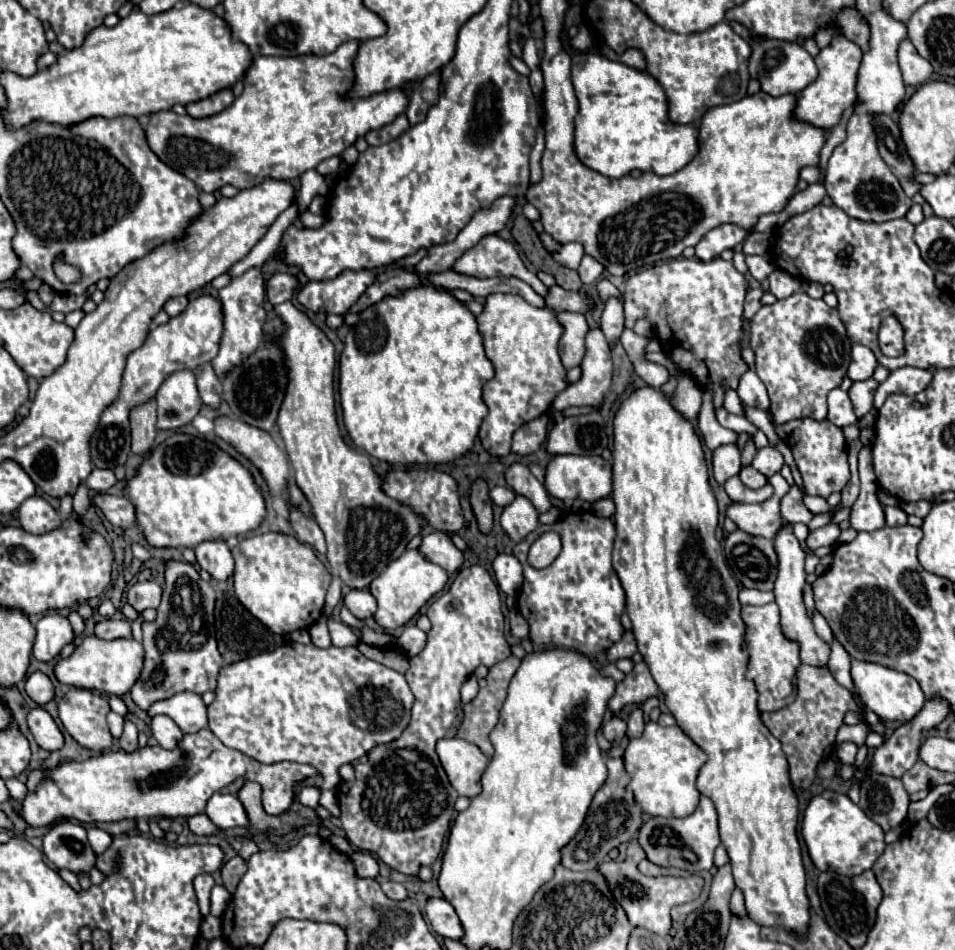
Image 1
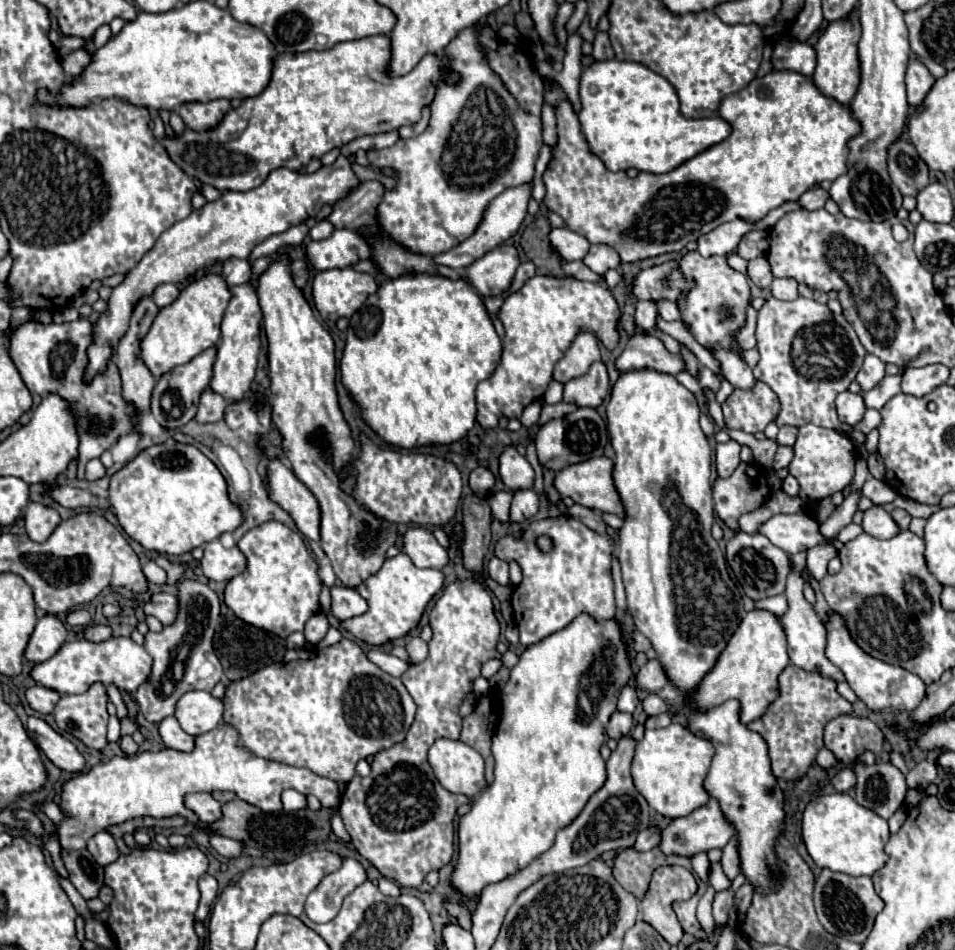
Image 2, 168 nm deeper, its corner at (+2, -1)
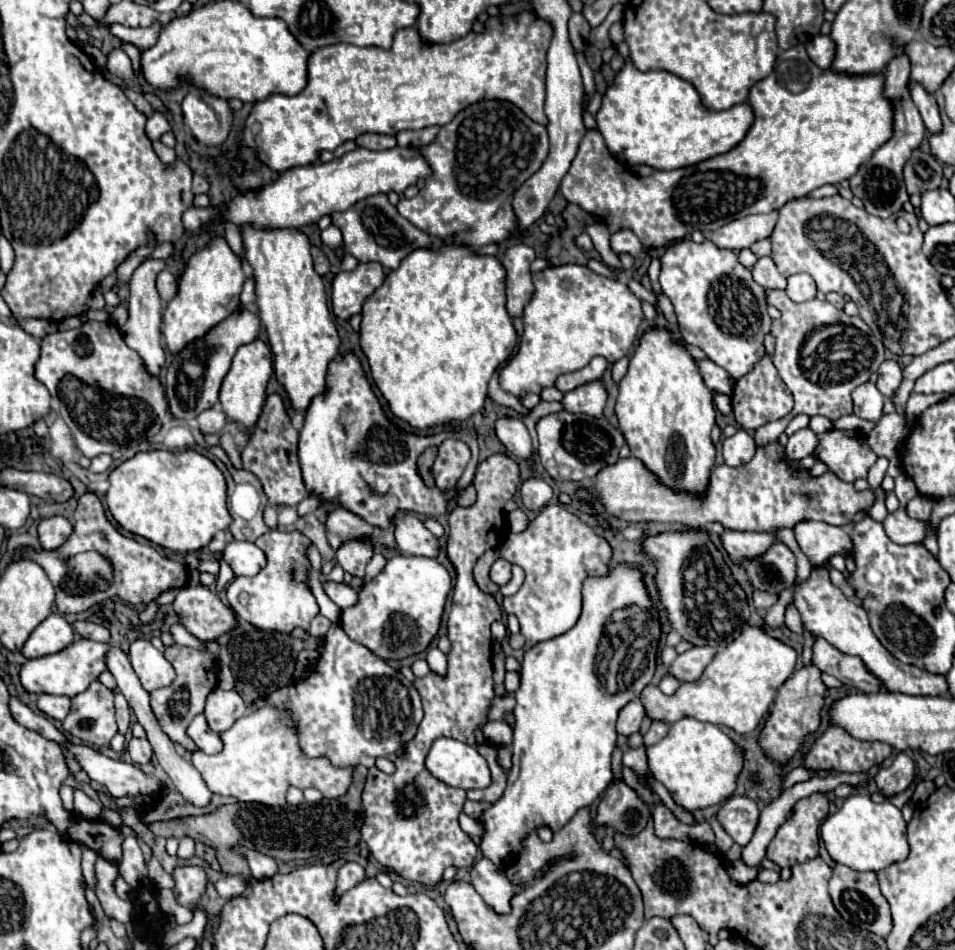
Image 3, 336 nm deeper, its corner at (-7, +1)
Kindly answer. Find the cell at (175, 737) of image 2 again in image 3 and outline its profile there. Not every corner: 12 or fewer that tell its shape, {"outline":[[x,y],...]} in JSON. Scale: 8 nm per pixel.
{"outline":[[195,716],[187,734],[205,754],[223,750],[221,736]]}

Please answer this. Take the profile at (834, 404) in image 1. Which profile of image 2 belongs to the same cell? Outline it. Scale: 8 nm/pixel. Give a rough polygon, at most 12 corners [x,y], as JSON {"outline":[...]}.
{"outline":[[860,394],[836,396],[840,422],[856,426],[866,408]]}

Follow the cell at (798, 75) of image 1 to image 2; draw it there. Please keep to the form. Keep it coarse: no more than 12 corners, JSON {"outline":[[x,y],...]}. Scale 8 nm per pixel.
{"outline":[[782,40],[772,70],[812,76],[816,52],[806,42]]}

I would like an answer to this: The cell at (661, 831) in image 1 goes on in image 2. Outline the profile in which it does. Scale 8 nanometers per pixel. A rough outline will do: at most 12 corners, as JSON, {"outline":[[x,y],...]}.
{"outline":[[714,798],[660,830],[662,854],[692,858],[734,836]]}

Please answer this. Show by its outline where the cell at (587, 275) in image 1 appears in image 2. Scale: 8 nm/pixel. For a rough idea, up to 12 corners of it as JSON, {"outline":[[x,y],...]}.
{"outline":[[594,244],[584,264],[606,274],[620,266],[618,254],[604,244]]}

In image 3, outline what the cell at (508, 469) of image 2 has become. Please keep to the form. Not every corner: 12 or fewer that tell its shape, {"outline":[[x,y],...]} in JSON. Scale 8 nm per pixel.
{"outline":[[497,418],[495,434],[513,454],[529,460],[531,438],[519,418]]}

